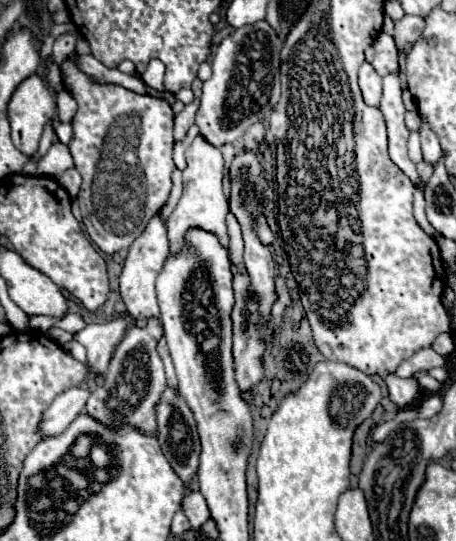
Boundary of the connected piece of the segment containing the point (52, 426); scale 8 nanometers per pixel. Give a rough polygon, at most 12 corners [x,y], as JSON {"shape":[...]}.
{"shape":[[90,389],[60,393],[42,417],[42,435],[62,433],[84,411]]}

